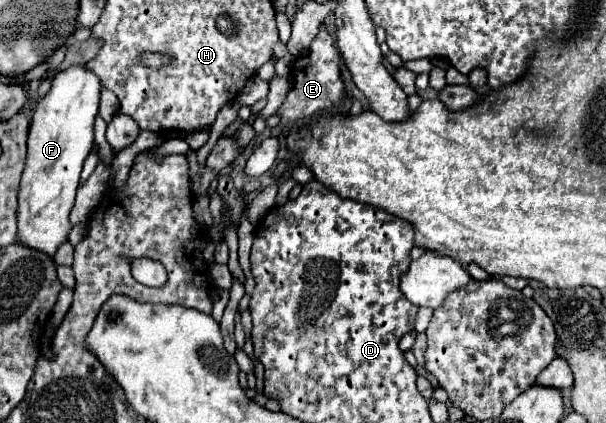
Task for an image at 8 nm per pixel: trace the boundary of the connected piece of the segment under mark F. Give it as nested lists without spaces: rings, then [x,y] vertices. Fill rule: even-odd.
[[[69,66],[67,70],[55,74],[55,78],[51,80],[51,90],[37,102],[33,114],[29,140],[27,140],[27,162],[19,190],[19,234],[21,234],[21,244],[47,252],[49,256],[55,254],[57,246],[63,244],[71,232],[69,210],[73,208],[75,202],[75,192],[79,186],[79,174],[83,162],[93,146],[93,120],[97,116],[99,92],[101,92],[101,82],[97,74],[85,70],[85,66]]]

